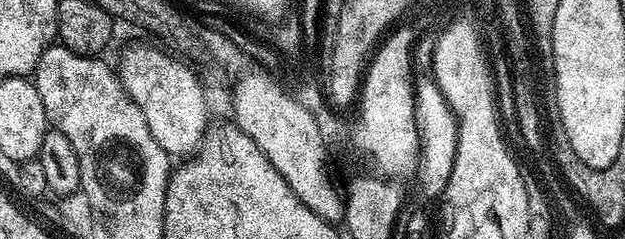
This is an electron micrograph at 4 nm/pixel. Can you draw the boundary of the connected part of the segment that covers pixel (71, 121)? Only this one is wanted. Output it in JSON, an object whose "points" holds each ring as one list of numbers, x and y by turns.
{"points":[[53,44,40,56,40,62,37,63,32,73,37,93,40,94,44,104,47,123,56,130,60,130,60,134,64,134,68,142,72,142,76,134,82,134,80,138,76,138,76,146,72,146,72,150,77,152,76,158,80,166,88,168,84,170,86,180,80,189,82,196,92,190,98,190,96,182,92,180,92,166,90,166,92,156,90,154,94,154,100,140,108,138,116,128,120,128,120,124,124,124,126,134,130,134,132,130,134,136,146,134,148,128,148,122,144,121,143,111,123,89,121,79,116,77,115,71,113,74,104,61,105,59,99,57,78,55,61,44]]}

